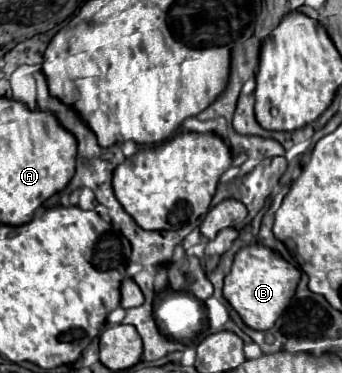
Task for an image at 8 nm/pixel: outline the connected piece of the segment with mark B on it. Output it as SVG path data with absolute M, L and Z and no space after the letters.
M248 245L236 253L232 271L224 279L224 299L232 305L232 309L250 329L268 331L288 307L296 291L298 279L300 271L288 261L284 261L280 255L262 245Z

